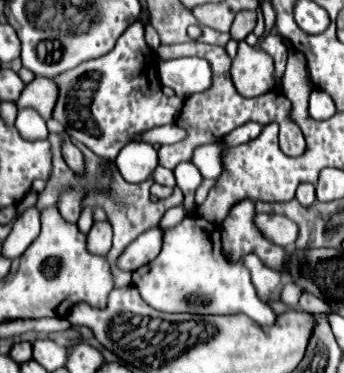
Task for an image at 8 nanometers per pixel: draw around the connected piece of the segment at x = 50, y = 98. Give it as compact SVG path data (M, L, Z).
M34 77L32 83L24 85L16 107L18 109L36 109L44 119L50 119L52 109L54 109L54 101L56 101L56 83L48 77Z

